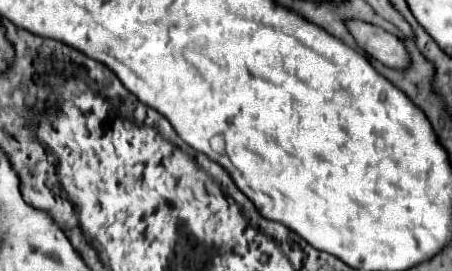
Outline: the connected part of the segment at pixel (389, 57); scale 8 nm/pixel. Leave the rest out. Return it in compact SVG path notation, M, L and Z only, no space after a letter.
M360 20L348 22L348 30L356 38L358 46L364 48L368 52L368 56L380 60L384 66L388 66L392 70L410 68L410 64L412 64L410 54L398 36L394 36L378 26L360 22Z

